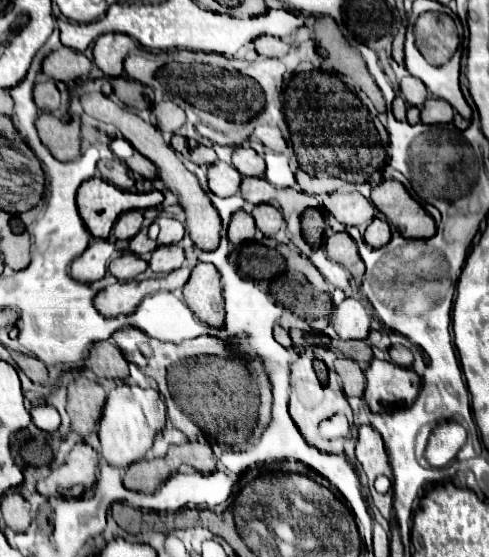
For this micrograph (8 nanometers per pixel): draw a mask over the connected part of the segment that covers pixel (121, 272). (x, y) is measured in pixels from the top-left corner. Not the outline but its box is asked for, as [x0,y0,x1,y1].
[109,254,147,280]

